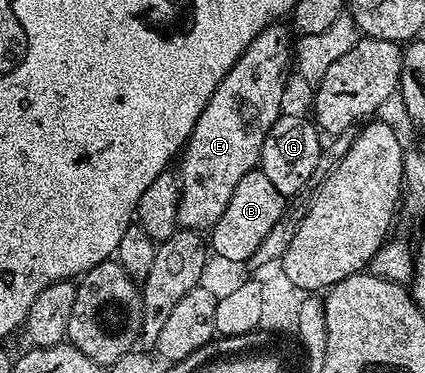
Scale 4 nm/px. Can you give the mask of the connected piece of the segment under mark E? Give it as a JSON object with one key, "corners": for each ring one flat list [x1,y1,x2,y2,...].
{"corners":[[276,22,265,27,244,49,244,53,228,69,224,81,216,85,216,93,204,105,204,113,196,121,190,140,181,152,182,164,176,167,178,222,183,228,199,233,209,232,220,213,228,209,228,201,244,173,255,170,262,157,264,137,278,120,288,69,292,63,292,31]]}

